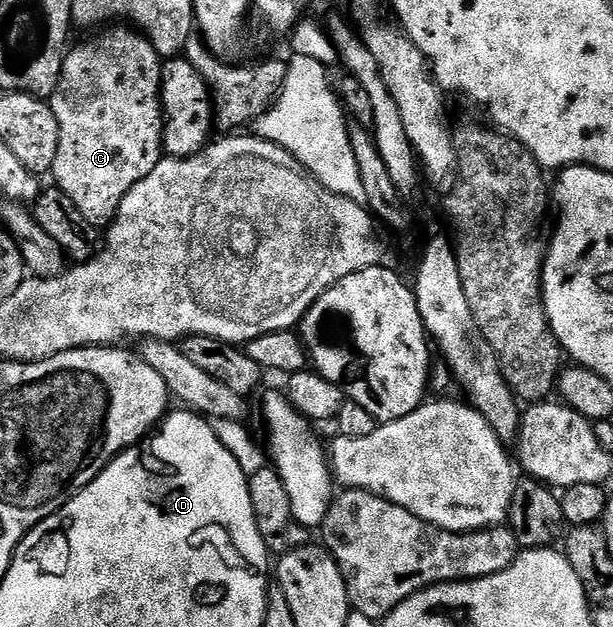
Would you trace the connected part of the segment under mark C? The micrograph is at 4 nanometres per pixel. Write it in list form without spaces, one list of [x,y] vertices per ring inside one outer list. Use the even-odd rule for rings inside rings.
[[[132,27],[120,28],[124,29],[105,28],[103,31],[100,31],[105,31],[105,33],[100,33],[97,37],[92,37],[89,41],[82,42],[81,45],[73,44],[64,57],[62,75],[58,79],[58,87],[50,98],[54,119],[58,119],[58,131],[60,132],[58,159],[54,159],[51,176],[53,178],[56,177],[56,181],[54,181],[55,188],[66,191],[66,195],[70,195],[70,199],[74,199],[74,203],[78,206],[78,211],[82,211],[82,215],[86,215],[89,225],[93,227],[99,227],[99,225],[107,227],[115,221],[120,200],[130,191],[130,187],[134,187],[134,183],[146,179],[146,175],[150,175],[150,171],[154,171],[154,167],[162,160],[162,154],[164,153],[164,110],[160,104],[161,55],[149,43],[143,33]]]

